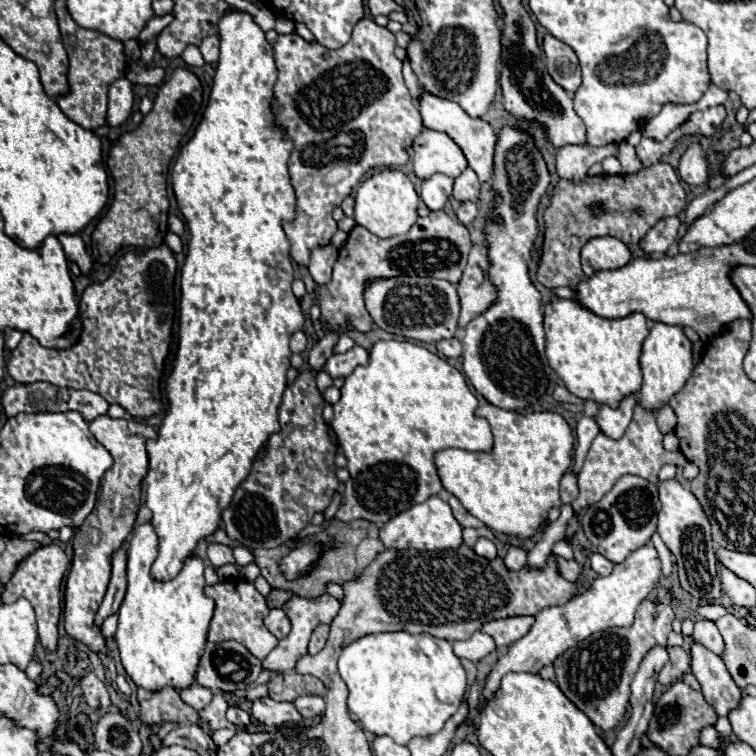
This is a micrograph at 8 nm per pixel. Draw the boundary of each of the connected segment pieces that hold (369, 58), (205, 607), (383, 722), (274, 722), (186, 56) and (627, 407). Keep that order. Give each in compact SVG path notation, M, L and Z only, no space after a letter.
M363 18L357 22L351 40L341 50L327 50L321 44L309 44L299 34L277 36L273 44L279 78L273 88L271 110L275 116L275 126L283 132L283 138L293 142L293 152L289 158L289 178L297 196L295 218L291 222L285 222L283 230L291 244L291 258L301 266L309 264L313 248L327 246L331 242L331 236L337 232L337 222L331 216L333 208L351 194L353 186L371 168L403 166L409 160L407 148L423 130L421 114L411 100L401 74L403 62L395 58L393 50L395 34L375 24L371 18Z
M151 522L133 530L127 550L127 594L119 608L119 628L115 634L121 662L137 686L159 690L163 686L187 688L195 680L197 662L207 642L207 630L215 602L203 594L205 562L191 554L173 580L151 578L151 564L159 552Z
M381 632L367 634L343 648L339 656L339 674L349 686L349 712L371 734L387 734L397 744L407 744L413 736L433 736L445 722L457 712L465 696L465 668L455 656L449 640L435 638L431 634L409 634L409 632Z
M269 696L253 702L253 716L265 726L283 726L283 724L301 724L303 718L297 712L293 702L275 702Z
M187 46L185 52L183 52L183 60L189 64L189 66L203 66L205 60L199 52L199 46Z
M627 396L619 408L609 408L609 406L603 406L597 414L597 424L601 428L601 432L613 440L619 440L625 430L629 428L631 424L631 418L633 418L633 406L635 406L635 396Z

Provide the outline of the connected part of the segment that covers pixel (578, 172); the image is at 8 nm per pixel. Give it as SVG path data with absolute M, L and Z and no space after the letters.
M575 144L563 146L557 150L557 160L555 160L557 176L563 180L571 180L571 182L585 180L589 168L607 156L615 156L615 150L611 144L601 146L601 148L593 148L589 144L585 144L585 146L575 146Z

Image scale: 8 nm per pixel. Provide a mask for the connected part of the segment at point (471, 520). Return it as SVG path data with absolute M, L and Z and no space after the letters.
M449 496L449 506L451 506L451 510L453 510L455 520L457 520L463 528L481 528L481 526L483 526L483 522L481 522L479 518L471 516L471 514L461 506L461 502L459 502L455 496Z

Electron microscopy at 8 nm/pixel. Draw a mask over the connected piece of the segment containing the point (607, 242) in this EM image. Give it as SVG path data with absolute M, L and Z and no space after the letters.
M611 236L593 238L581 250L581 264L583 264L583 272L587 276L591 276L593 272L599 272L599 270L621 268L629 260L631 260L629 248L621 240L611 238Z

